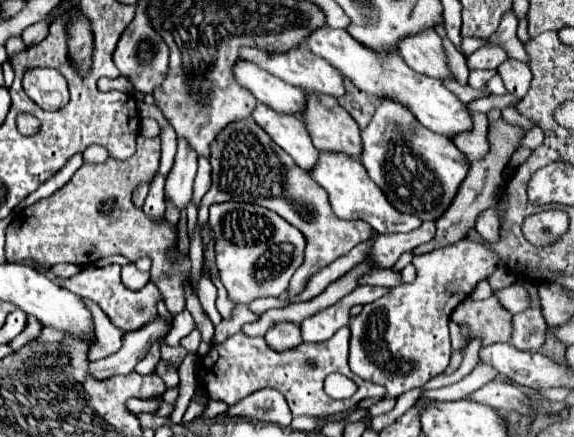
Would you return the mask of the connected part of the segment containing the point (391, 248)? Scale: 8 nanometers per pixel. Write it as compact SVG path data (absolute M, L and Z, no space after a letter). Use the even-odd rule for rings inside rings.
M423 221L421 227L417 227L417 231L379 235L373 243L369 259L373 259L373 263L379 265L381 269L393 267L405 251L411 251L411 249L431 241L433 235L435 235L435 223L433 221Z

